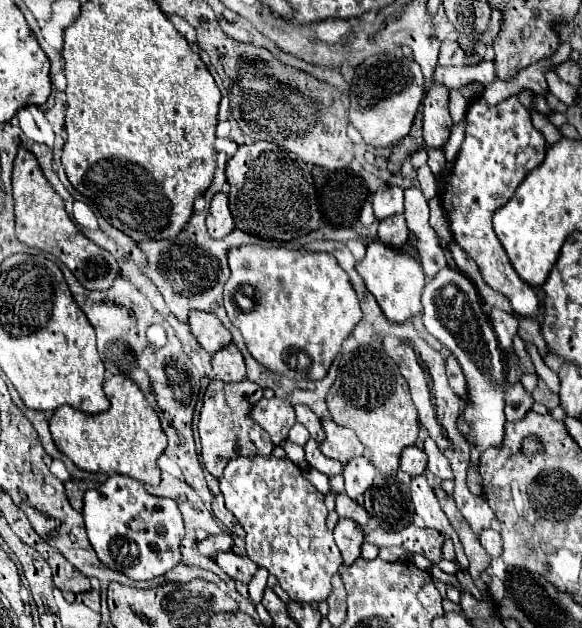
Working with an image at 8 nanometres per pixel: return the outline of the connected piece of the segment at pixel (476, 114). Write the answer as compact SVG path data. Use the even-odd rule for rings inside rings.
M516 96L496 104L492 108L486 106L486 102L478 98L468 106L468 112L466 112L466 138L462 142L462 148L460 148L458 156L456 156L454 168L452 168L452 172L448 176L444 176L442 190L440 190L440 202L442 202L442 206L444 206L444 210L446 210L448 218L450 218L450 230L454 234L454 240L478 264L484 282L490 284L490 288L494 288L500 294L504 294L512 302L514 312L530 316L530 318L538 314L538 298L536 298L532 286L522 282L520 276L516 276L514 266L510 264L510 260L506 256L506 250L502 248L500 240L496 238L496 232L492 228L492 216L500 206L504 206L514 196L516 188L522 184L522 180L528 176L528 172L542 164L544 154L546 154L546 142L540 136L540 132L534 130L532 122L530 122L530 112L520 104L520 100Z

